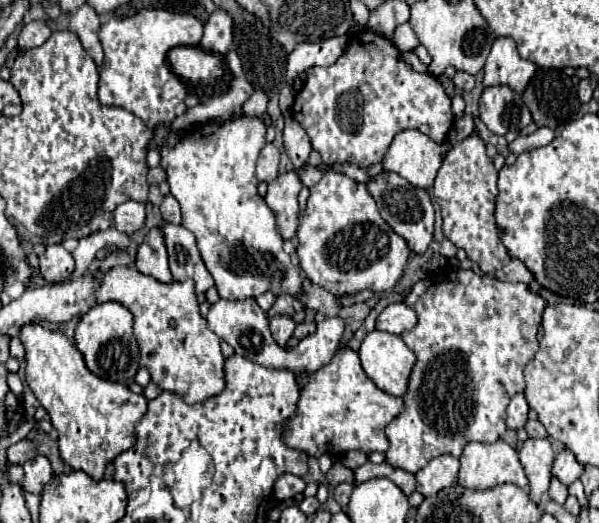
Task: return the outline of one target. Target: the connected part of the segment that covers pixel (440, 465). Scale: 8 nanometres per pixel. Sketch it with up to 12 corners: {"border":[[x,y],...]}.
{"border":[[438,456],[416,472],[416,490],[434,496],[456,484],[460,464]]}

